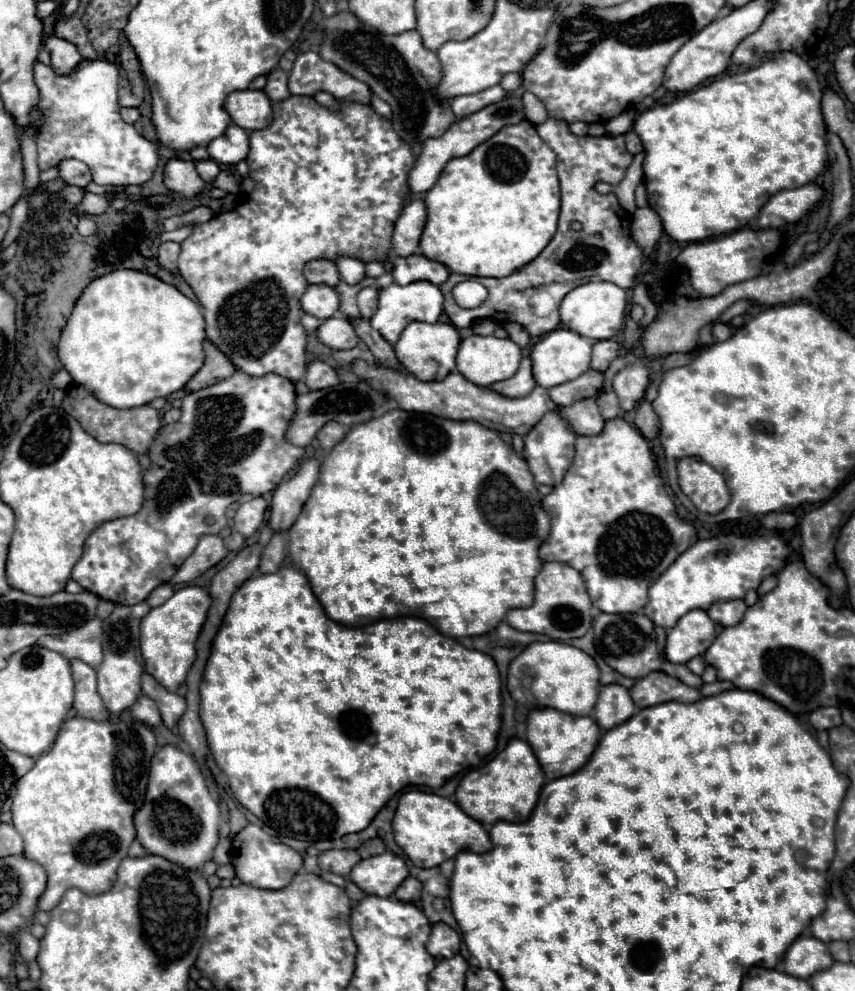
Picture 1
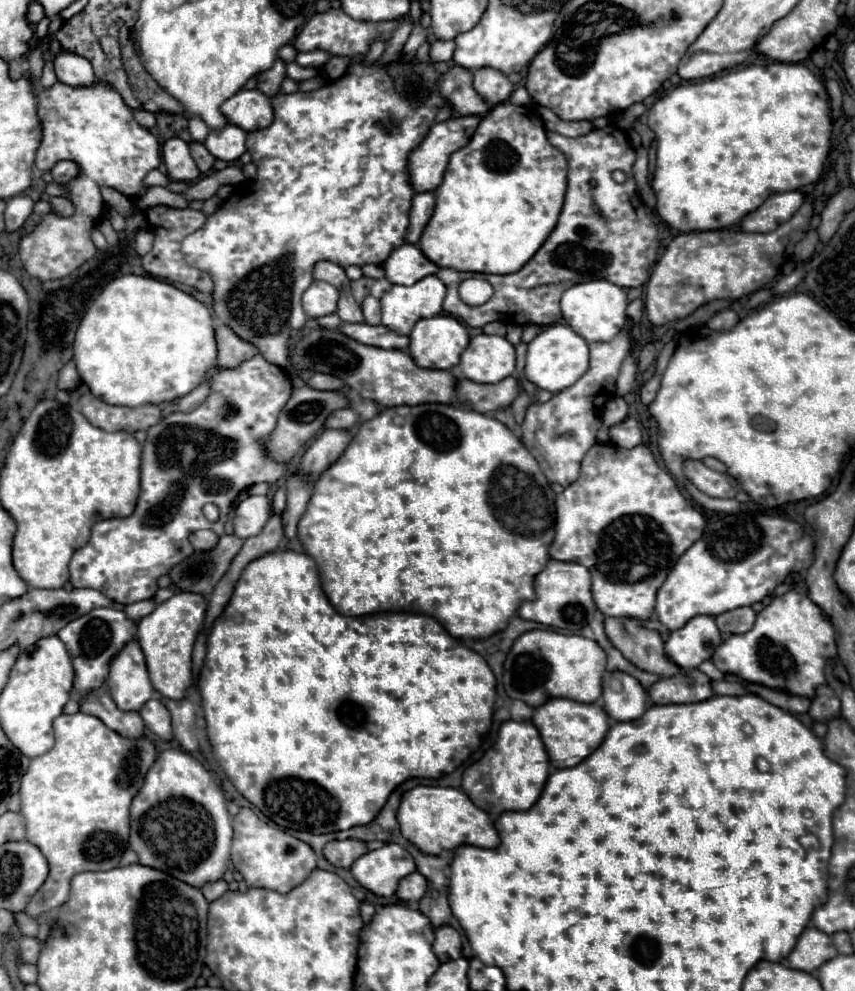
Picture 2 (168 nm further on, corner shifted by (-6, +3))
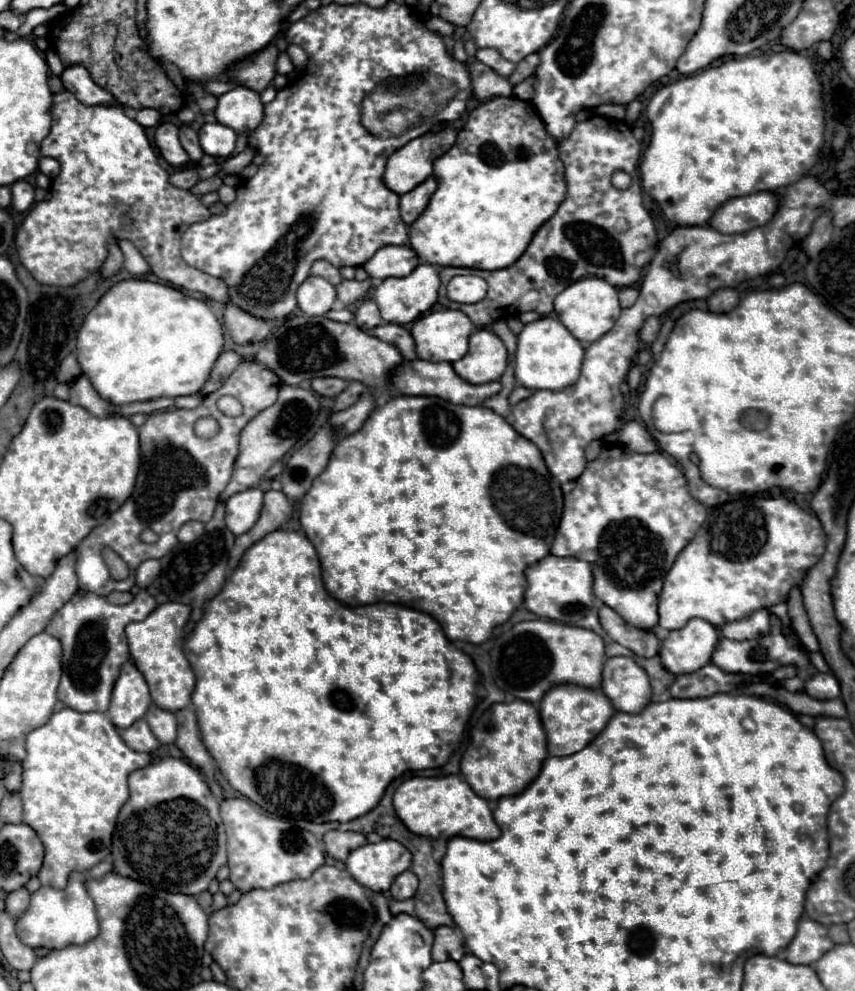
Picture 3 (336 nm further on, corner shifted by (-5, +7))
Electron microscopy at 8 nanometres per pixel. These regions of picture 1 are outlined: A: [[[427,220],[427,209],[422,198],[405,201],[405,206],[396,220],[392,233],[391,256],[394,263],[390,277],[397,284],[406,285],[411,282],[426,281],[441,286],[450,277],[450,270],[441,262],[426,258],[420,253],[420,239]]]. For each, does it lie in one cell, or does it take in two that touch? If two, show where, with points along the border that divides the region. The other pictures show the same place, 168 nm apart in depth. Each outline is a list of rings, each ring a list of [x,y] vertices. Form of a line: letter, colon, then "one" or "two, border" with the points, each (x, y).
A: two, border (419, 252), (405, 256), (392, 258)

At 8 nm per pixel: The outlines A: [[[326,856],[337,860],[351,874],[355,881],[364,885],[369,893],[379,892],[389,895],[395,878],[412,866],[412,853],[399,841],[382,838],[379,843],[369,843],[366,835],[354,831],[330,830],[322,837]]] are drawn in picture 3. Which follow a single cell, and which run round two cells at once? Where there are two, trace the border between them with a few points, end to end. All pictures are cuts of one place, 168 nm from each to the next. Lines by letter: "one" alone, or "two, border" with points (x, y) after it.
A: two, border (368, 842), (355, 848), (342, 864)

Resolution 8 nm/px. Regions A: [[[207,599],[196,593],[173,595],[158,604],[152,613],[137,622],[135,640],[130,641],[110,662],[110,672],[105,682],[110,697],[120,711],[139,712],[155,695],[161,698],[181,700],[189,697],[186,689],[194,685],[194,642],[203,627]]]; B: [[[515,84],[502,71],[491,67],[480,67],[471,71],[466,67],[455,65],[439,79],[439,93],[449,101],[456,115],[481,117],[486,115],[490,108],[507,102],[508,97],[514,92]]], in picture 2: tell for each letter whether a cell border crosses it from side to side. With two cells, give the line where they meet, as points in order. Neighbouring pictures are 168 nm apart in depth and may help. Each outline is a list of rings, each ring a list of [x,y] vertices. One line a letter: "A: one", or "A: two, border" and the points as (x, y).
A: two, border (136, 639), (145, 660), (149, 680), (156, 694)
B: two, border (473, 72), (473, 88), (491, 107)

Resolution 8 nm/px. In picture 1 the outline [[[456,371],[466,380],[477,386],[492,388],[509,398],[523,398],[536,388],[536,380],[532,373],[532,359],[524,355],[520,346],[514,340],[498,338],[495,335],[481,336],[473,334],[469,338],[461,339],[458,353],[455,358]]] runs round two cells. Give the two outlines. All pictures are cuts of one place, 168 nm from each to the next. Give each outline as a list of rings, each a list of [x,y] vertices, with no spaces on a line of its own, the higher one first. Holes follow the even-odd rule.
[[[473,334],[469,338],[461,339],[455,358],[456,371],[477,386],[490,387],[495,382],[514,376],[522,358],[523,354],[520,346],[509,337],[498,338],[495,335],[481,336]]]
[[[527,354],[521,359],[520,366],[514,376],[495,382],[489,388],[504,396],[509,396],[509,398],[523,398],[523,396],[528,396],[536,386],[536,380],[534,380],[532,373],[532,359]]]

